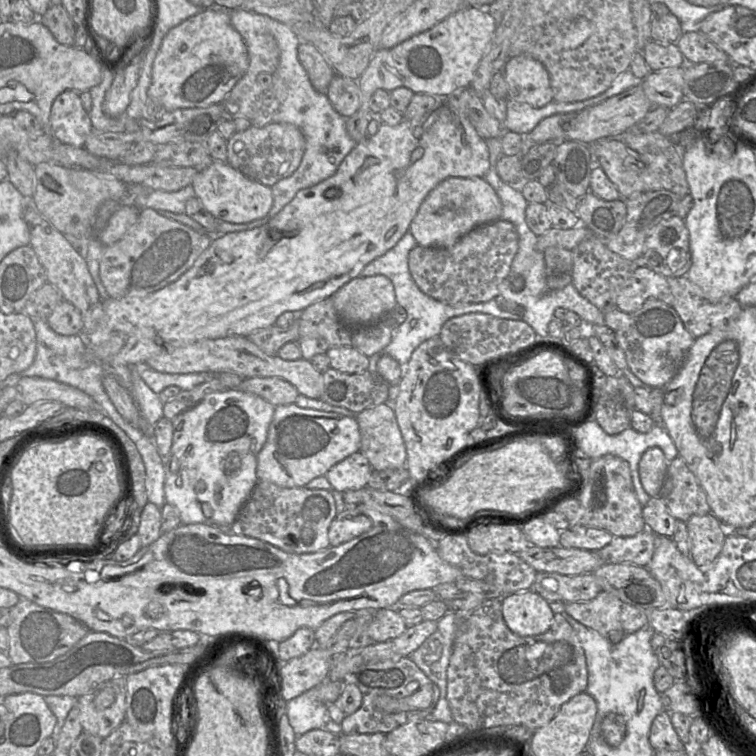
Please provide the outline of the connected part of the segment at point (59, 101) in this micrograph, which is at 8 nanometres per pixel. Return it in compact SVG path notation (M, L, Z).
M66 90L56 97L50 112L51 134L63 144L84 147L87 136L93 131L89 113L84 109L80 93Z

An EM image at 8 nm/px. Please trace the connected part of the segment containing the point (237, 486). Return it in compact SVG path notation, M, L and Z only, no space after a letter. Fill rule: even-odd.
M239 388L224 389L208 394L194 407L172 420L172 447L164 458L164 494L166 503L178 509L182 524L206 523L230 531L259 481L256 473L257 457L266 442L274 412L275 406L258 395Z

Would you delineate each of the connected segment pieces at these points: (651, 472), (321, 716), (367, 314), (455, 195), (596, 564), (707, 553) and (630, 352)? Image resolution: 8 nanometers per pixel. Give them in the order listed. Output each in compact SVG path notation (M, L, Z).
M651 447L639 462L639 475L643 488L650 495L660 495L669 462L659 447Z
M316 687L288 701L286 714L296 736L321 728L327 717L327 707L316 700Z
M384 275L358 276L331 297L338 316L348 326L377 324L398 305L393 283Z
M452 177L429 192L408 231L419 246L448 249L474 228L500 219L501 213L501 201L484 177Z
M530 545L518 555L537 572L553 572L568 576L593 573L605 564L597 551L561 546L542 548Z
M712 513L691 516L687 521L687 530L691 559L699 567L712 564L722 551L728 530Z
M647 299L642 307L633 313L624 313L619 309L604 314L605 325L611 328L623 349L628 368L649 388L664 388L682 367L695 338L685 328L681 318L672 306L655 299Z

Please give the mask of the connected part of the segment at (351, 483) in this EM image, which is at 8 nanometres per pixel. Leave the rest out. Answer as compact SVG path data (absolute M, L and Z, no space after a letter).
M358 451L335 464L327 472L326 478L339 492L359 490L367 487L372 471L368 459Z

